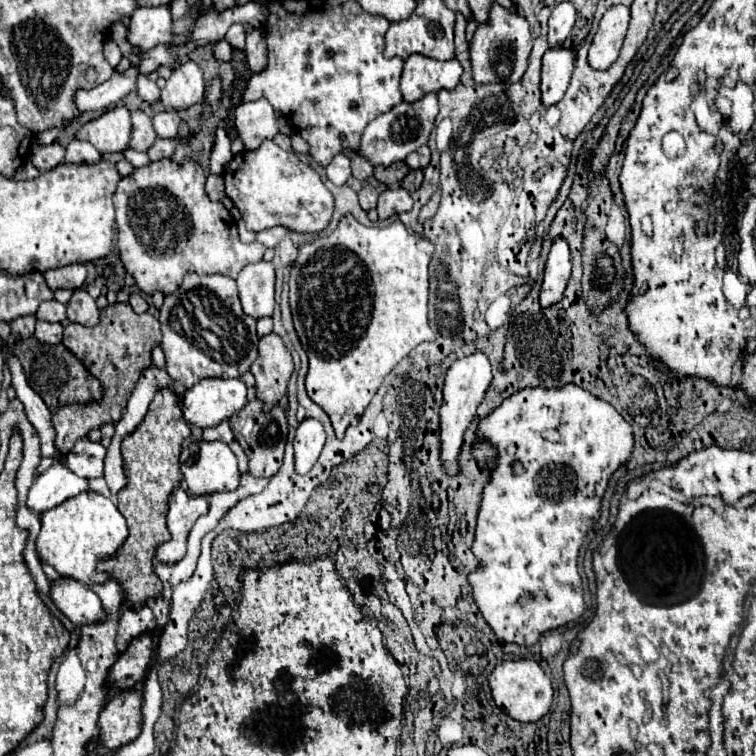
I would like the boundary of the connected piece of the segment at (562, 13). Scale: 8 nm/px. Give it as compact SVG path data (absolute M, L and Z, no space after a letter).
M559 2L549 18L549 44L565 42L575 20L577 20L577 10L573 2Z

